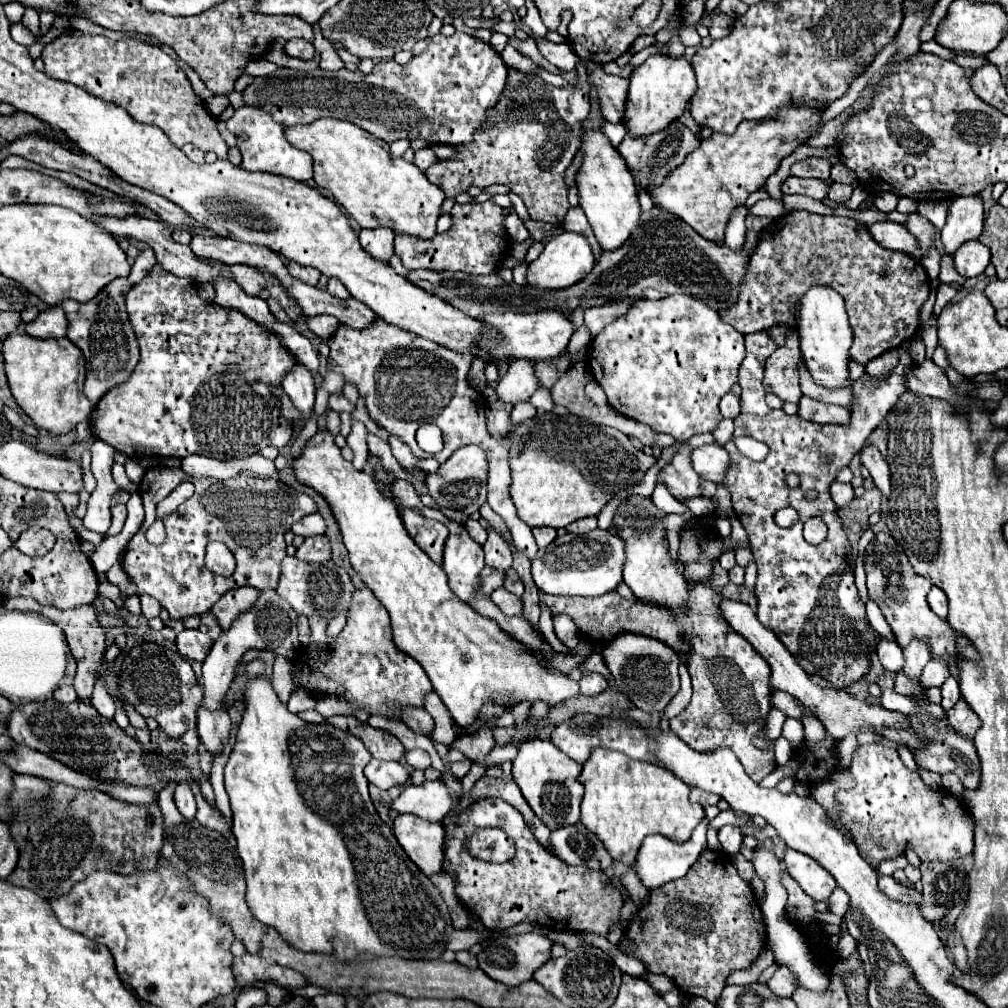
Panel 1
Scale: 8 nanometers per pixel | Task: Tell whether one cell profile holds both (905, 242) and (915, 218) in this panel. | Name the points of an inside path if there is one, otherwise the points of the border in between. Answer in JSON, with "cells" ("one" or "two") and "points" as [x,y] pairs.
{"cells":"two","points":[[904,225],[904,227],[906,227],[906,229],[908,229],[908,231],[916,238],[919,250],[921,251],[921,259]]}

